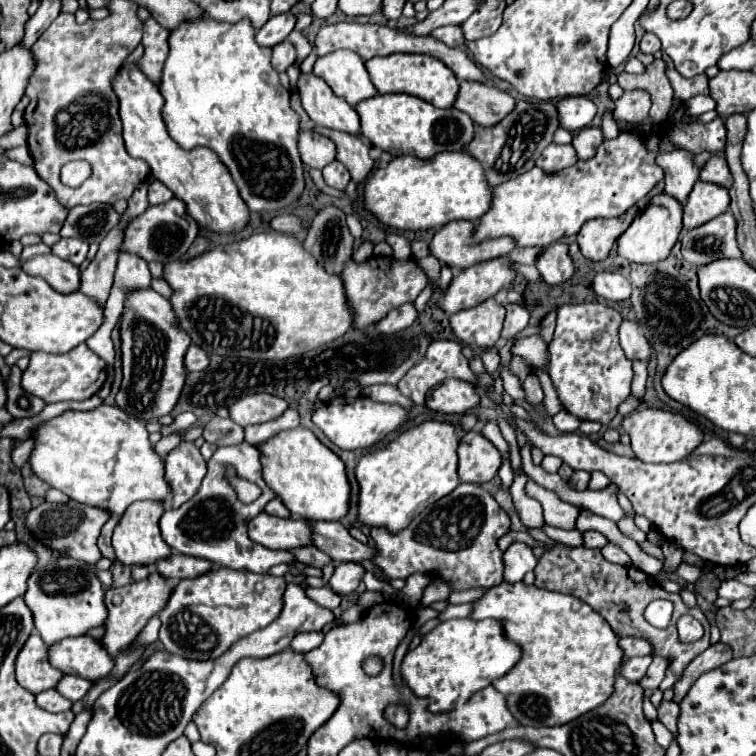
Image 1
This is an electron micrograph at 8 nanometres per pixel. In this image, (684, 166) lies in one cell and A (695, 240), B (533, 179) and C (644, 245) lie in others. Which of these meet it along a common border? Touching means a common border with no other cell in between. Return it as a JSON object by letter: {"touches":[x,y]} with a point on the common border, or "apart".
{"A":"apart","B":{"touches":[659,166]},"C":{"touches":[675,198]}}

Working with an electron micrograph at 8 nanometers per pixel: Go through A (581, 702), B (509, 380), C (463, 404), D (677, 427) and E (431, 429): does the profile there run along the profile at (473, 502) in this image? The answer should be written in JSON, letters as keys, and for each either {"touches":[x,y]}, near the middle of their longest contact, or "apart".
{"A":{"touches":[494,585]},"B":"apart","C":"apart","D":"apart","E":{"touches":[416,514]}}

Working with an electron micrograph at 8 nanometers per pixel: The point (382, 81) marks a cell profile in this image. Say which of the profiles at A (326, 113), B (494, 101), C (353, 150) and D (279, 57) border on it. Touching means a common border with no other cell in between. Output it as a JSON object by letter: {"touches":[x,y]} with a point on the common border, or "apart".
{"A":"apart","B":{"touches":[457,93]},"C":"apart","D":"apart"}

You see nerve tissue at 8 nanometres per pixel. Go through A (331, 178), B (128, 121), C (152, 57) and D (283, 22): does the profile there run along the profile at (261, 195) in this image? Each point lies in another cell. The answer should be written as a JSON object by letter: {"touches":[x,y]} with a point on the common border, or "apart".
{"A":"apart","B":{"touches":[201,145]},"C":{"touches":[165,58]},"D":{"touches":[260,44]}}

